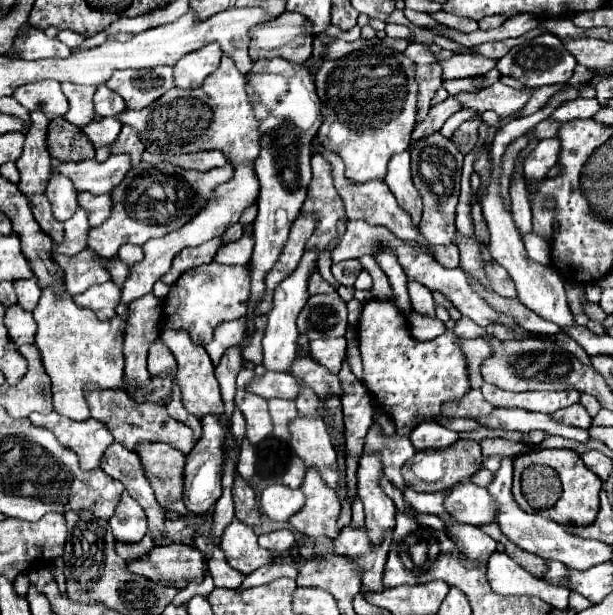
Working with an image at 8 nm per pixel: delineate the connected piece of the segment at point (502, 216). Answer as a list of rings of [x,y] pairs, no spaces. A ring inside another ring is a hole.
[[[551,104],[545,108],[545,110],[539,110],[535,112],[533,116],[523,116],[523,118],[515,118],[511,120],[507,126],[503,126],[495,140],[493,140],[493,146],[491,146],[491,176],[489,176],[489,182],[485,184],[481,196],[479,196],[479,204],[483,208],[483,216],[485,216],[485,222],[487,222],[487,228],[489,228],[489,234],[491,234],[491,242],[489,242],[489,252],[491,256],[495,258],[497,264],[501,264],[503,268],[507,268],[509,276],[513,278],[515,282],[515,288],[519,292],[519,300],[529,308],[533,310],[535,314],[539,314],[541,318],[549,320],[549,322],[555,322],[559,328],[573,328],[577,326],[575,318],[573,318],[573,312],[567,304],[567,298],[565,298],[565,288],[563,288],[563,278],[559,276],[557,270],[553,270],[551,266],[541,266],[533,260],[529,260],[529,256],[525,256],[525,248],[521,244],[521,234],[517,232],[517,226],[513,222],[513,214],[505,208],[505,202],[503,202],[503,196],[501,196],[501,190],[499,190],[499,176],[501,176],[501,158],[503,158],[503,152],[505,148],[519,136],[527,134],[537,122],[545,120],[551,112]]]

